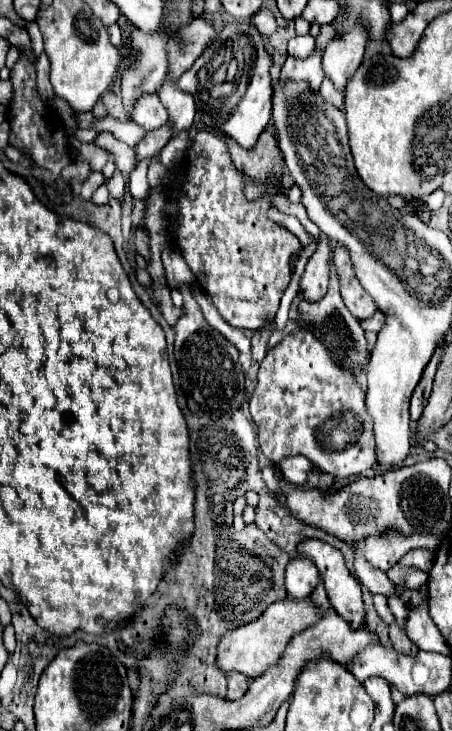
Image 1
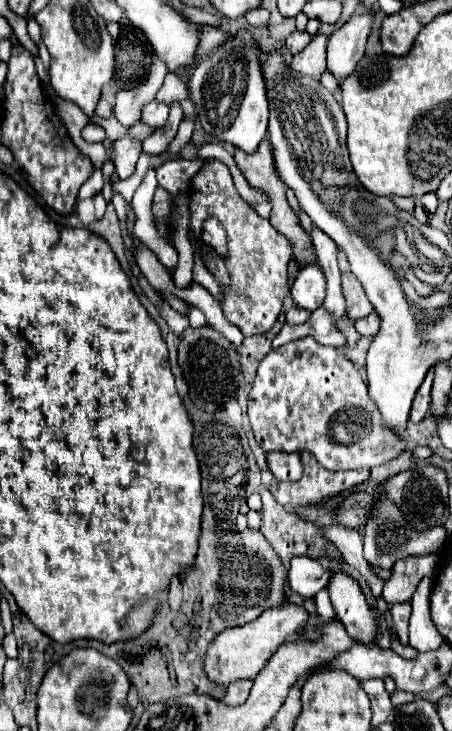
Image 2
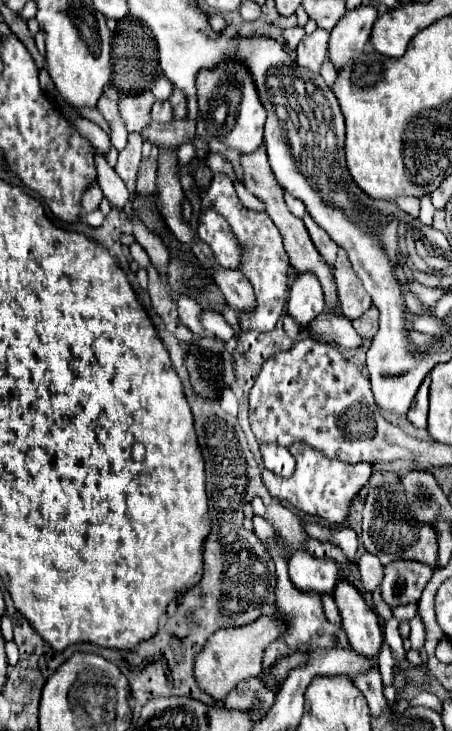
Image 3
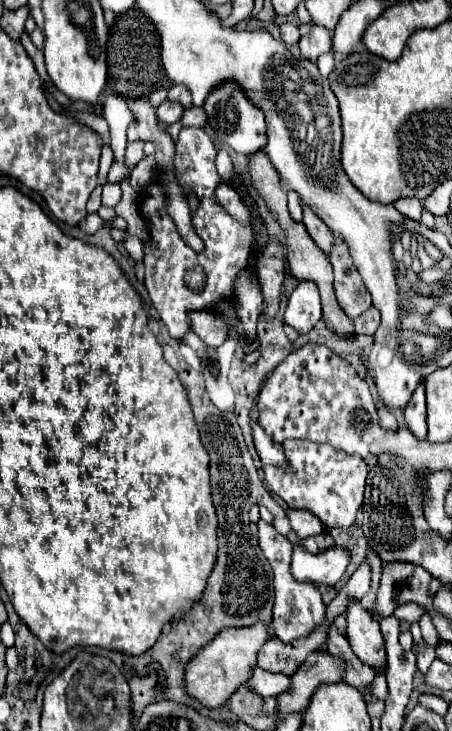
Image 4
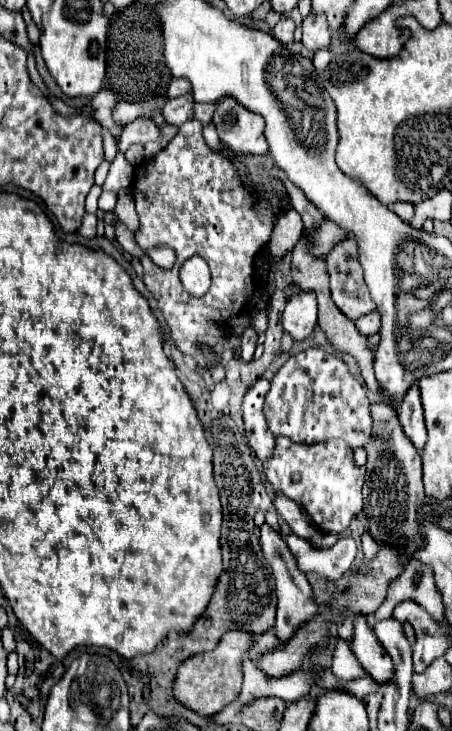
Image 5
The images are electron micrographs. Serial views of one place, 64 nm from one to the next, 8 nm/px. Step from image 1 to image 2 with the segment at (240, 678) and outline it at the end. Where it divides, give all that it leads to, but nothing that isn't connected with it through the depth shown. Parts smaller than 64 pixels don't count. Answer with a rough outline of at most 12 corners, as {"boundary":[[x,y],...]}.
{"boundary":[[252,680],[232,682],[224,702],[242,704],[252,688]]}

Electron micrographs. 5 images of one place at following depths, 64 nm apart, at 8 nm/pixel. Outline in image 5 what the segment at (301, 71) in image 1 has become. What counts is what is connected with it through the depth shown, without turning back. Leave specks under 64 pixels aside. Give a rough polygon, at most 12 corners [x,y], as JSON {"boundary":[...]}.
{"boundary":[[310,14],[302,24],[302,46],[318,52],[330,46],[324,16]]}

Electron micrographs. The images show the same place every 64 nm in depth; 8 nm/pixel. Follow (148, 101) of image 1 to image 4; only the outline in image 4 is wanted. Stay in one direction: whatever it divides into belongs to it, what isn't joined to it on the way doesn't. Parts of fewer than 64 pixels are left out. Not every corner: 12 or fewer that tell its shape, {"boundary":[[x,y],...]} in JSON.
{"boundary":[[166,100],[156,108],[160,122],[174,124],[182,116],[178,102]]}

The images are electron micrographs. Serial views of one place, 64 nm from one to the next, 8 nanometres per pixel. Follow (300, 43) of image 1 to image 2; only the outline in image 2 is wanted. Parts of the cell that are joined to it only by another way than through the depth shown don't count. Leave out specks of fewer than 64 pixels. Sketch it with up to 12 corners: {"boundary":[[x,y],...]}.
{"boundary":[[294,32],[286,38],[286,48],[296,54],[308,46],[308,32]]}

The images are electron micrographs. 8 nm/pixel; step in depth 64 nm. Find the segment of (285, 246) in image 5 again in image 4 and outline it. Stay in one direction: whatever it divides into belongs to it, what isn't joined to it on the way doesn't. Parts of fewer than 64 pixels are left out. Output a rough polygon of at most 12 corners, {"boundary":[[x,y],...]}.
{"boundary":[[288,192],[288,210],[294,220],[302,220],[302,200]]}

